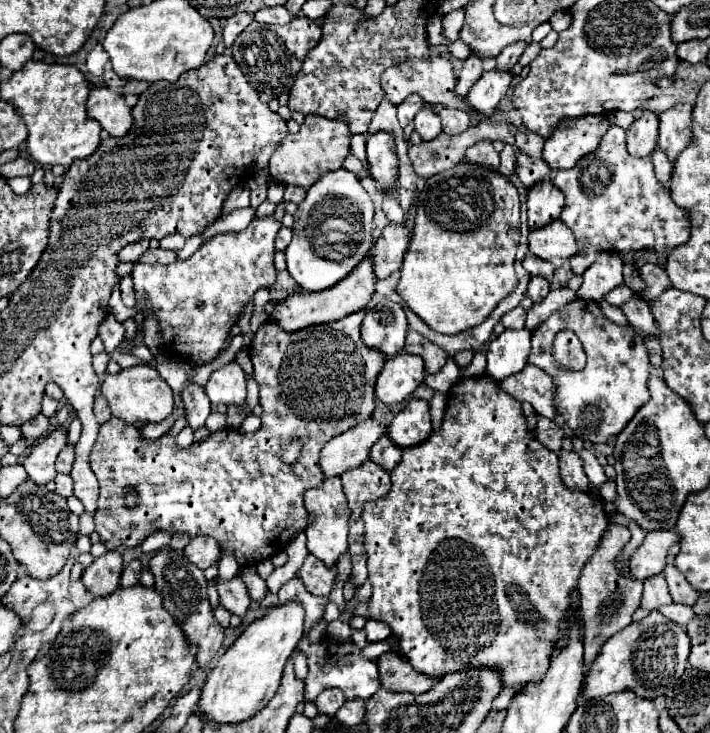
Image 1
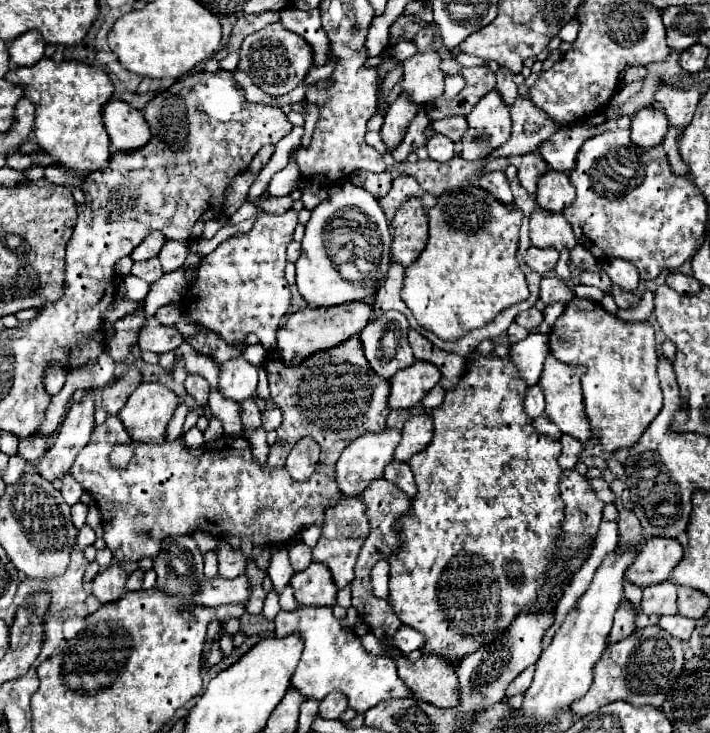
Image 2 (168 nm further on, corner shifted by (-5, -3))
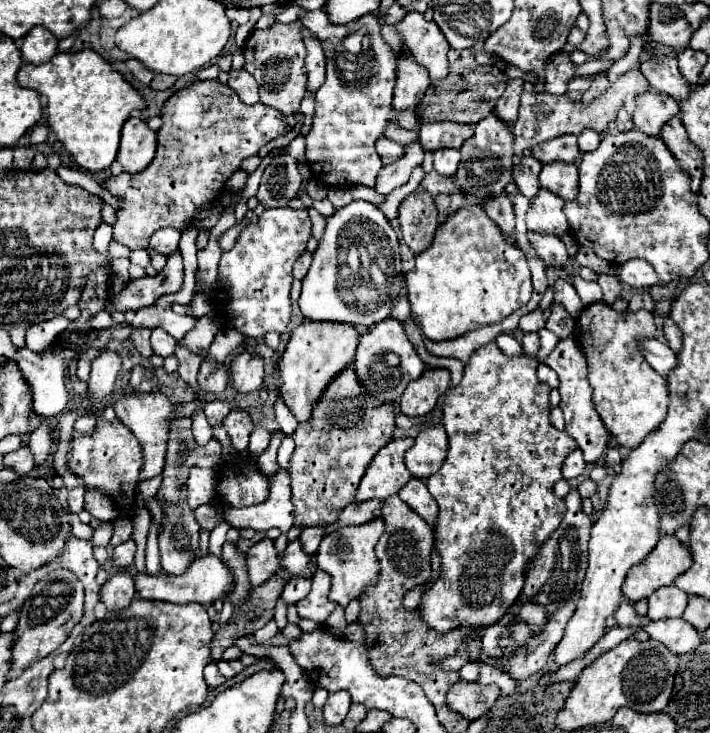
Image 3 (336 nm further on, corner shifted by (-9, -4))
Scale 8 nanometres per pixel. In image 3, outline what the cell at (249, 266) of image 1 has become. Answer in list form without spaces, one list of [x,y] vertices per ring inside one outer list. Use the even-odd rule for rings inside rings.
[[[267,209],[257,225],[247,225],[231,251],[221,255],[217,283],[223,283],[215,309],[223,309],[227,327],[245,337],[261,339],[265,333],[283,333],[291,317],[291,269],[295,259],[305,251],[311,237],[311,221],[307,211],[297,209]]]

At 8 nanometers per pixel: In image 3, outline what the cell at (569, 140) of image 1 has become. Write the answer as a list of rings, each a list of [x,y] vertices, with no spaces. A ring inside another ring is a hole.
[[[561,135],[559,139],[539,143],[539,145],[535,145],[531,149],[531,153],[541,163],[553,163],[553,161],[577,163],[577,159],[581,157],[581,151],[579,151],[575,135]]]

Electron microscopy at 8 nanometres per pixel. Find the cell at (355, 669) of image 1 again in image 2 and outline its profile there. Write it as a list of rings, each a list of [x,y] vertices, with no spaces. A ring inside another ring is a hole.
[[[299,606],[295,612],[281,610],[275,618],[275,636],[285,638],[289,634],[297,634],[303,640],[301,660],[291,676],[291,686],[303,696],[323,700],[331,690],[339,690],[349,698],[349,706],[357,714],[365,714],[383,700],[413,696],[411,688],[397,676],[395,660],[369,654],[361,646],[359,636],[341,628],[341,622],[333,616],[331,608]]]

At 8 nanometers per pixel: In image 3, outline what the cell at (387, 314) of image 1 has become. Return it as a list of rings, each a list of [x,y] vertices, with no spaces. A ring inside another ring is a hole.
[[[393,317],[379,321],[379,325],[375,323],[375,327],[371,327],[371,331],[361,335],[353,367],[355,367],[359,381],[367,387],[367,393],[377,397],[379,403],[399,401],[407,383],[417,379],[425,371],[423,361],[419,359],[419,355],[415,353],[413,345],[409,343],[409,339],[405,335],[403,323]]]

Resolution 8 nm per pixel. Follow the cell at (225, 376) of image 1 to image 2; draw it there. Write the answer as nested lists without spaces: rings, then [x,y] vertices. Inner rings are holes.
[[[243,356],[221,364],[219,392],[221,396],[243,402],[257,390],[257,366],[247,362]]]

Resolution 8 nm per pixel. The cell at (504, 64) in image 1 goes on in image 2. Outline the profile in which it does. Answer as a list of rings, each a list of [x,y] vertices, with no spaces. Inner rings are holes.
[[[499,68],[497,70],[497,92],[501,94],[501,98],[503,98],[503,102],[507,106],[513,106],[513,102],[519,96],[517,94],[517,86],[515,86],[515,82],[511,78],[513,78],[511,70],[507,70],[507,68]]]

